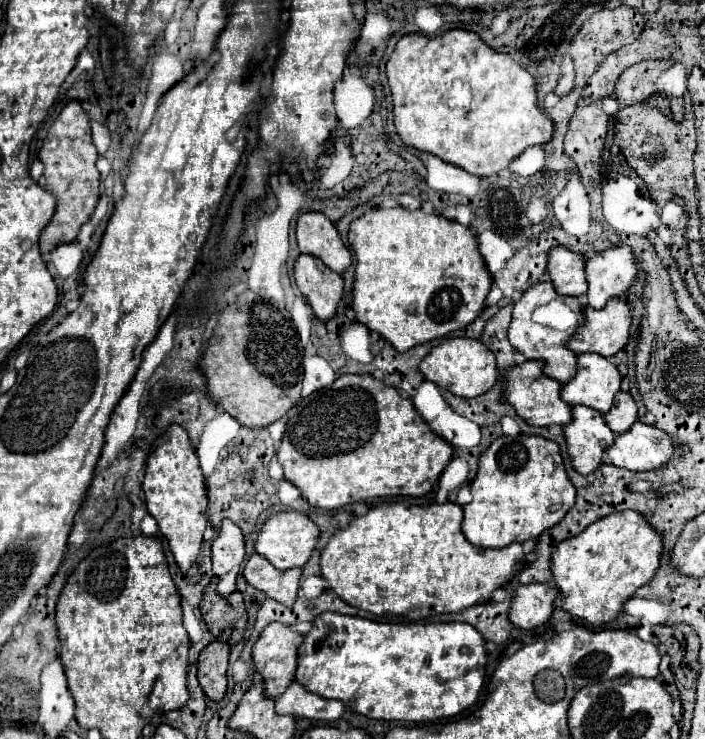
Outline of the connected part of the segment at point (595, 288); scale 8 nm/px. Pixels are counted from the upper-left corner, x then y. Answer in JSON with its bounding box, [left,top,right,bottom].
[586,247,636,309]

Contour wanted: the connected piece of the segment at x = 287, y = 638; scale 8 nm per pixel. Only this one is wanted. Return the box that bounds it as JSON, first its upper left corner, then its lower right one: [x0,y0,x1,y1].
[254,623,304,699]

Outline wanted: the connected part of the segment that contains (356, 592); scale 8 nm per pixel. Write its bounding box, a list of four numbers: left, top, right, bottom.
[320,502,524,621]

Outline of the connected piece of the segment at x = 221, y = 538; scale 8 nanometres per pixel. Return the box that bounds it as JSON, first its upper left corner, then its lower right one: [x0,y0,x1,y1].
[212,519,244,595]

